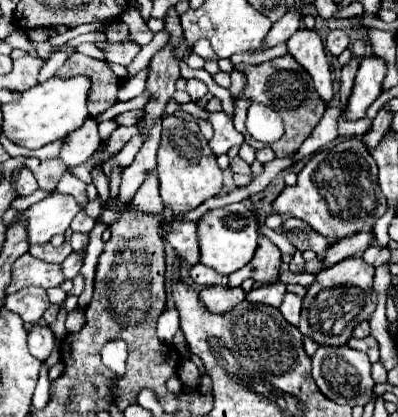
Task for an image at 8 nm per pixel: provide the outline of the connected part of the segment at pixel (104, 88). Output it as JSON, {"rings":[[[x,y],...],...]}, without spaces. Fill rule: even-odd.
{"rings":[[[77,52],[68,57],[55,71],[55,77],[77,77],[77,75],[83,75],[91,81],[89,99],[87,99],[89,115],[101,115],[115,103],[115,95],[121,81],[104,60]]]}

